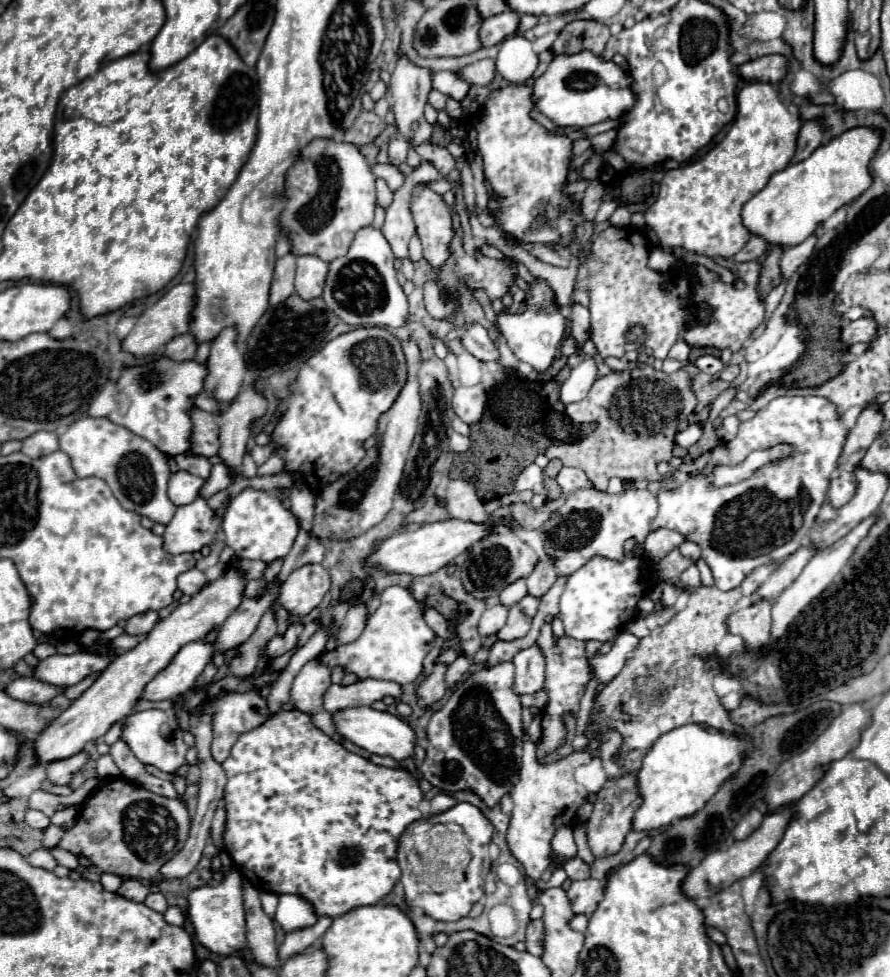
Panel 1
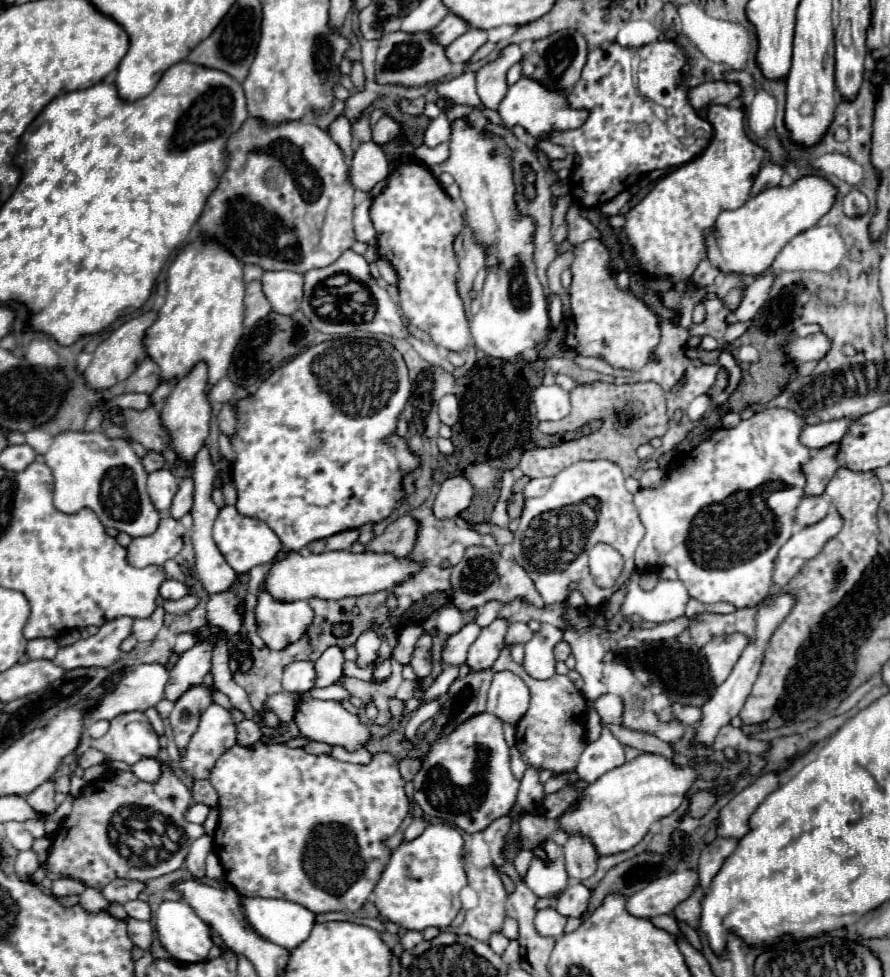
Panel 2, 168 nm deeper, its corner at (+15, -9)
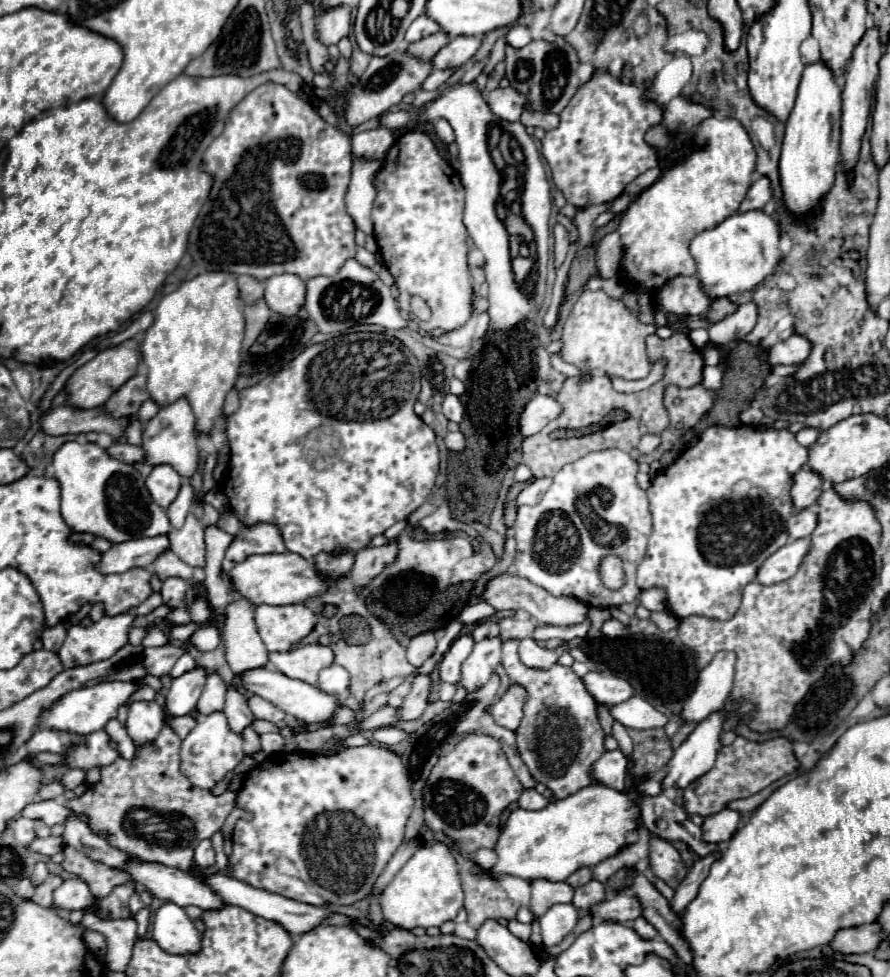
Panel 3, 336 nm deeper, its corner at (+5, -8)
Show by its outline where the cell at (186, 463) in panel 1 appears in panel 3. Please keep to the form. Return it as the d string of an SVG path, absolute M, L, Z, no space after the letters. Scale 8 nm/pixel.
M112 443L108 449L106 449L106 453L110 455L110 457L114 457L114 459L118 459L118 461L122 461L122 463L138 463L138 461L142 461L142 449L140 447L136 447L136 445L128 445L128 443Z

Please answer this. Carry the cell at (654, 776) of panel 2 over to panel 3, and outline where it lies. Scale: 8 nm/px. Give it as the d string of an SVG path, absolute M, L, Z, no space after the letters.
M654 779L636 783L630 793L618 793L606 785L590 785L562 801L550 801L540 811L514 809L494 845L498 861L486 873L494 879L514 875L526 881L566 881L576 869L594 867L616 855L626 843L626 833L638 827L636 819L640 811L634 799L640 795L658 795L660 791L660 783Z

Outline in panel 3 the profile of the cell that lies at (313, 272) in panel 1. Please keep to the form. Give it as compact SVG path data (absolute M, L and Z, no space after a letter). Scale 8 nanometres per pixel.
M276 275L266 281L264 301L266 305L286 317L296 315L306 297L306 283L298 275Z

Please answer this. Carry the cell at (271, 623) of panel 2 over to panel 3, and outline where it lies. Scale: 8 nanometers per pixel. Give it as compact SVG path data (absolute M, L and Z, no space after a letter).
M302 603L284 607L262 605L254 611L254 623L270 653L288 651L314 629L316 615Z

